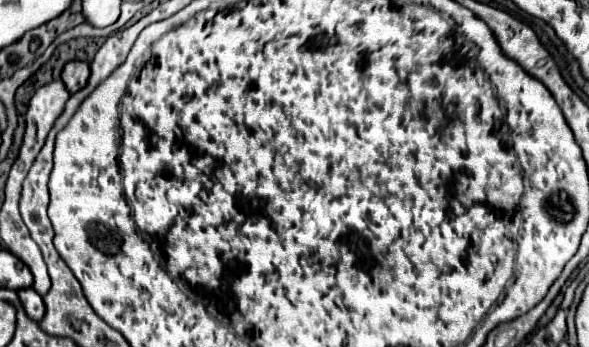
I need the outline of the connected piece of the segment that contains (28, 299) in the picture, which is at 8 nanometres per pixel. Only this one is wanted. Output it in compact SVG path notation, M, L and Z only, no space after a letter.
M31 288L19 290L17 294L19 294L19 300L21 300L23 308L25 308L25 314L29 314L29 318L33 318L35 322L39 322L43 318L43 314L45 314L43 298L35 290L31 290Z

